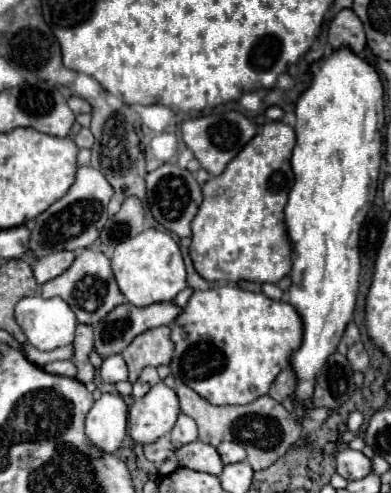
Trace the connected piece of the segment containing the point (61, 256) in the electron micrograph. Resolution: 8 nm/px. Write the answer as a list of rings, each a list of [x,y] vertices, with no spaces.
[[[58,251],[52,255],[46,255],[44,259],[38,259],[36,267],[34,267],[34,275],[38,283],[46,283],[58,275],[62,275],[72,261],[76,259],[76,255],[72,251]]]

